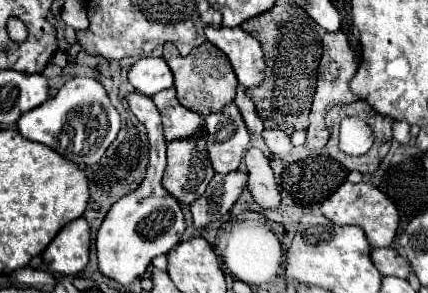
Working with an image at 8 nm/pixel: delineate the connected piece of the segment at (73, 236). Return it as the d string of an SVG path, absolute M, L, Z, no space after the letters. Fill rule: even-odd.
M77 218L67 224L55 240L45 248L43 262L51 272L77 276L89 262L89 224L85 218Z

